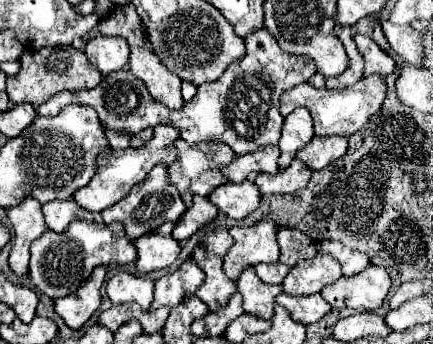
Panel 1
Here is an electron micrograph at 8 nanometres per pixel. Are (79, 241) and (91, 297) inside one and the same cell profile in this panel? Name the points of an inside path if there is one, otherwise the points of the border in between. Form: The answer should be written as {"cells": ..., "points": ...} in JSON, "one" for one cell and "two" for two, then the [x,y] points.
{"cells":"two","points":[[54,301],[78,291],[82,283],[90,279],[93,270],[97,266],[109,268]]}

